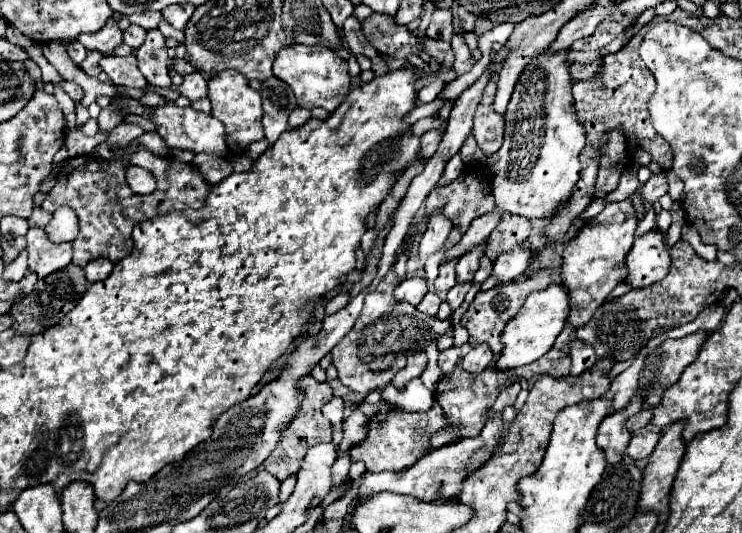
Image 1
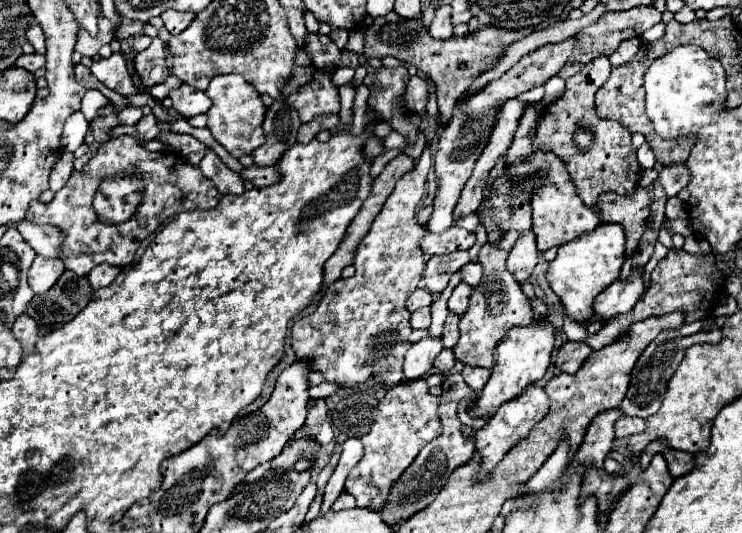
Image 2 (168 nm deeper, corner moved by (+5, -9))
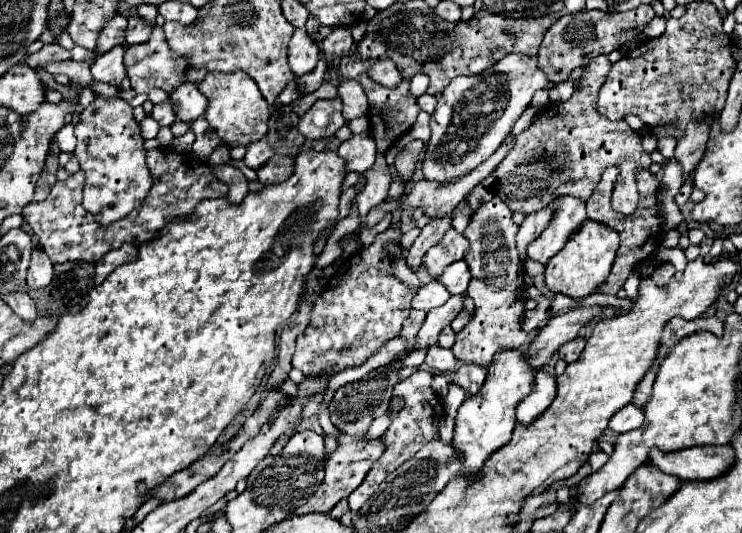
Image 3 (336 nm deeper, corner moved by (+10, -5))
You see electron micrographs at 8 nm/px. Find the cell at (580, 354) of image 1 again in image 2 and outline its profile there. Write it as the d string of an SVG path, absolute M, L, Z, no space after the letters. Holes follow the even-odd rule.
M565 342L555 356L555 366L567 374L575 374L591 356L591 352L593 350L585 342Z

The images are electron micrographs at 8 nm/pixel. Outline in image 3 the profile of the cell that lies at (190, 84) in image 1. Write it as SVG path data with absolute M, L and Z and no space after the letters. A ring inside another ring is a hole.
M186 82L180 88L176 88L174 94L170 96L170 100L174 104L174 112L176 112L178 120L182 120L182 122L194 122L194 120L202 118L206 112L206 106L208 106L206 96L192 82Z

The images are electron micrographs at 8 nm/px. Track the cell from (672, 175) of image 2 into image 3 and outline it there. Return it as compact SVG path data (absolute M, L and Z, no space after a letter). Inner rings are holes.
M714 118L710 122L698 122L698 126L694 126L694 122L690 122L690 126L686 126L686 134L682 134L682 138L676 146L674 158L684 168L684 180L698 166L698 160L706 152L706 142L708 142L712 122L714 122Z

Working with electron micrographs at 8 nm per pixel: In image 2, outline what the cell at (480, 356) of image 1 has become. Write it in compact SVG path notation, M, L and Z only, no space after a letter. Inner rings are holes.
M463 366L463 372L461 372L465 382L477 392L487 384L489 374L491 374L489 368L479 368L479 366Z

